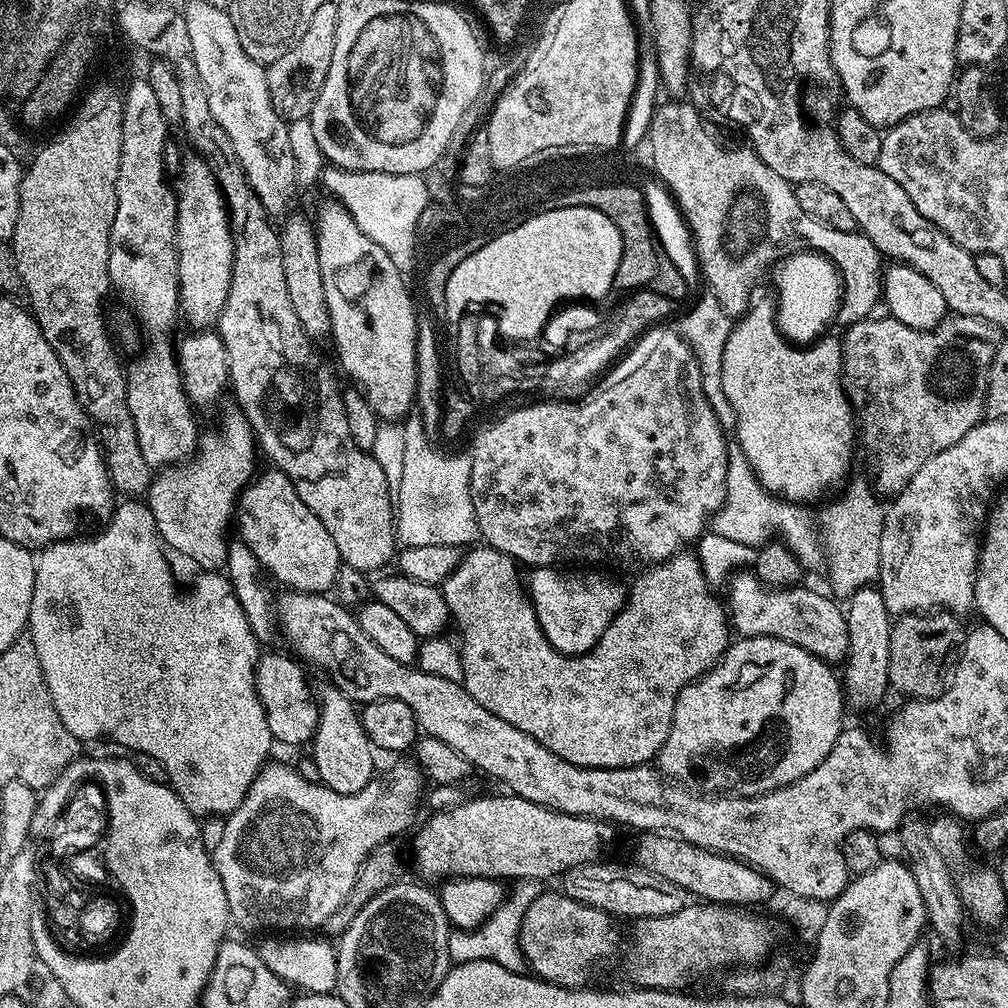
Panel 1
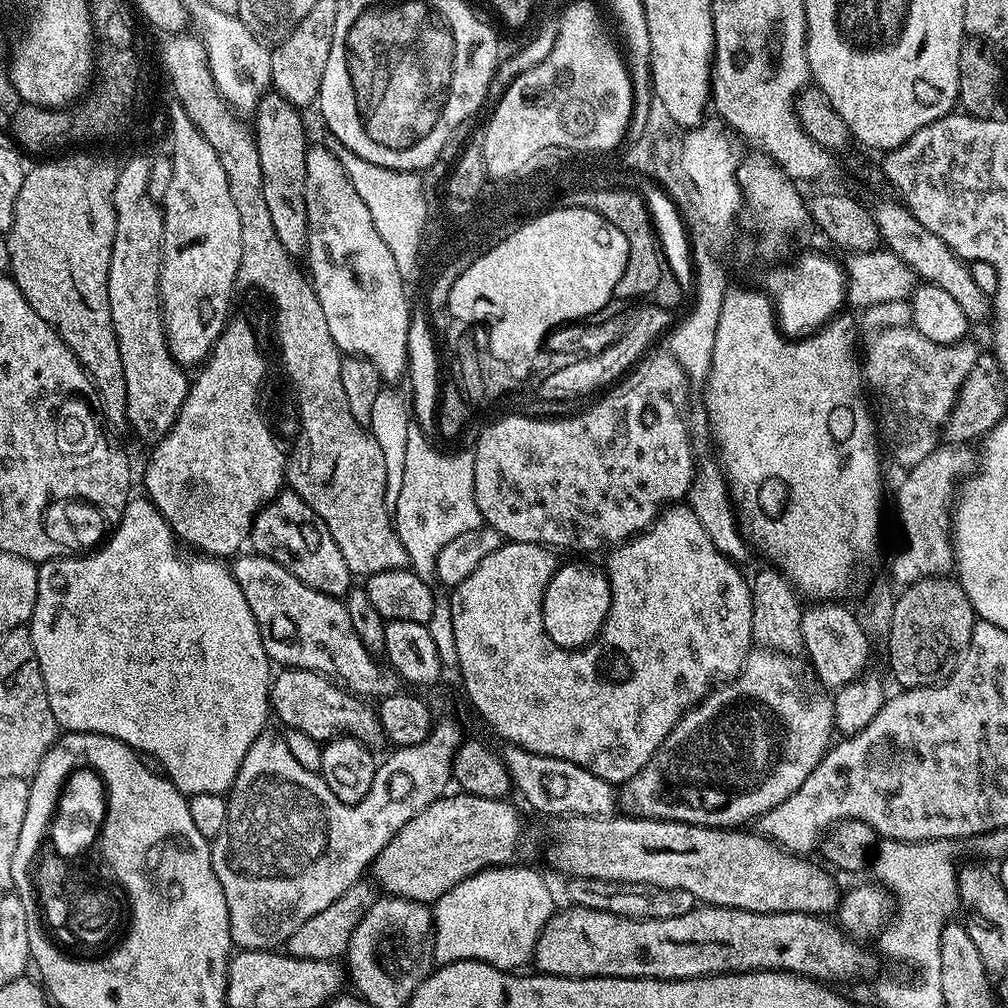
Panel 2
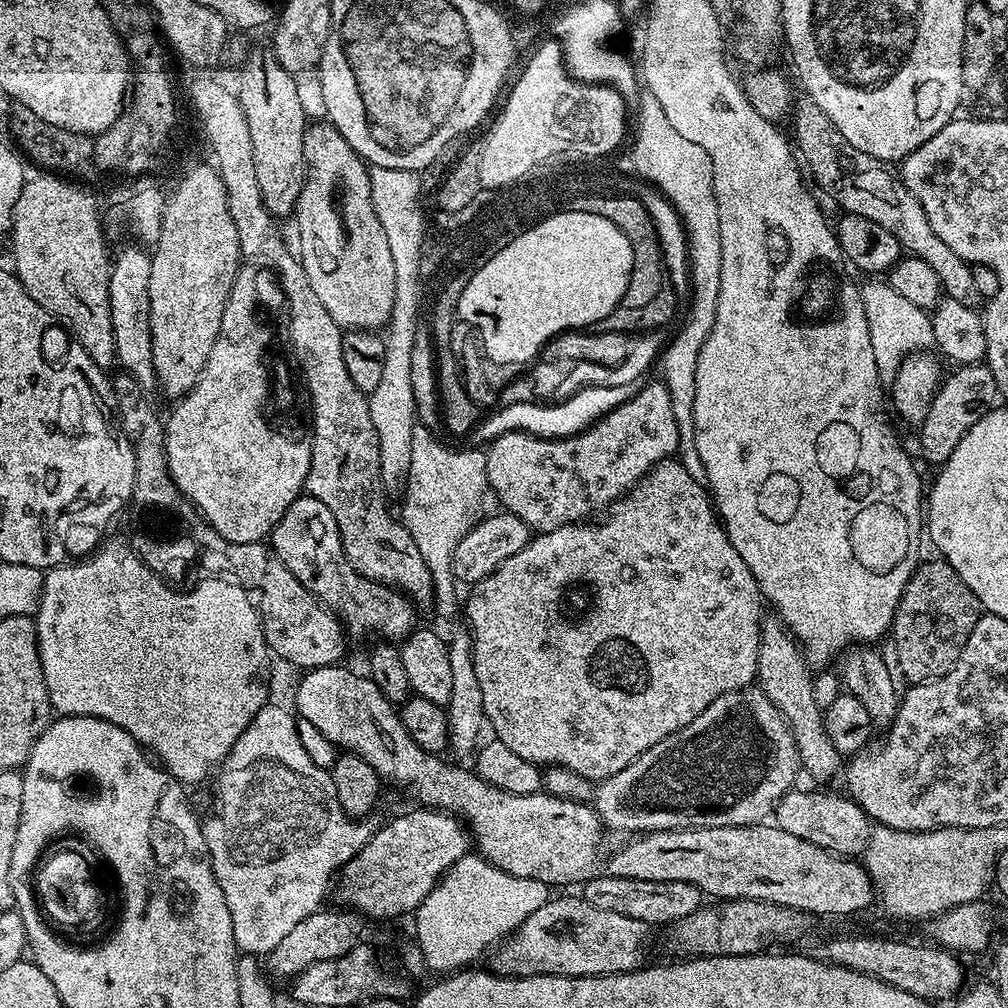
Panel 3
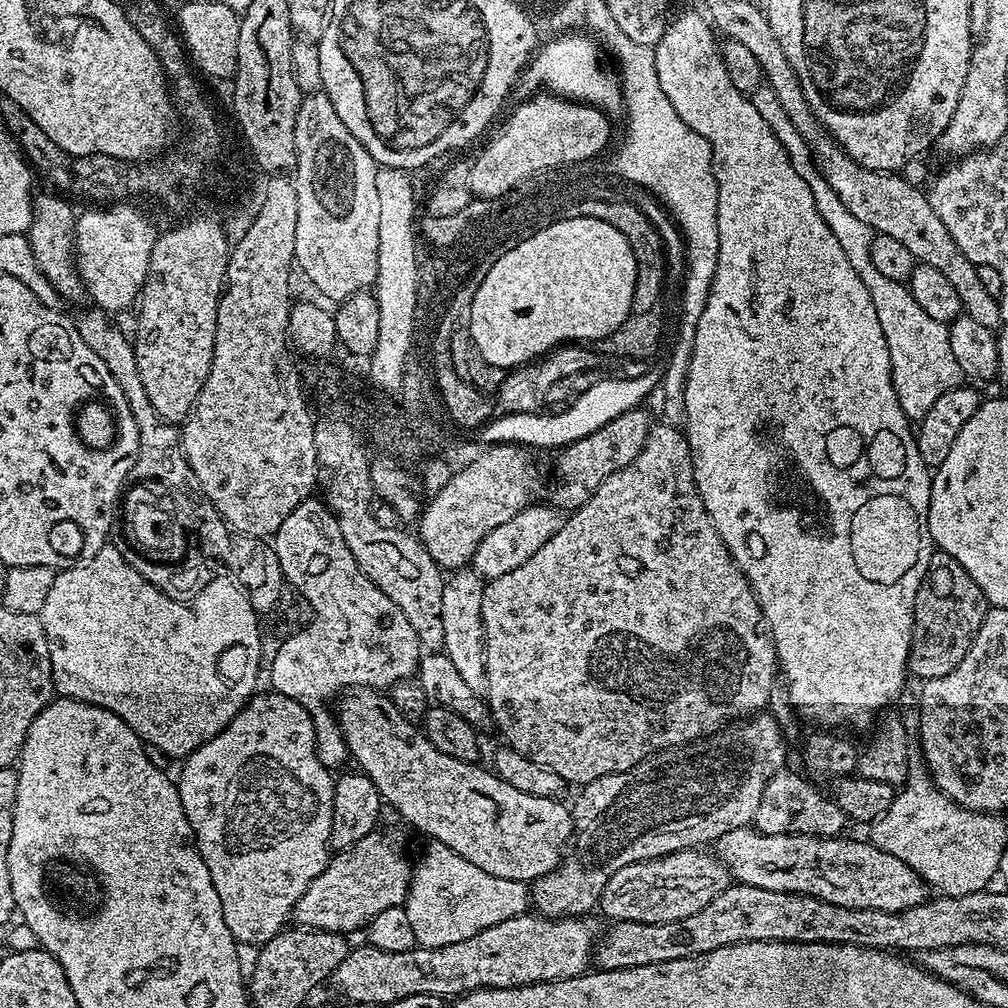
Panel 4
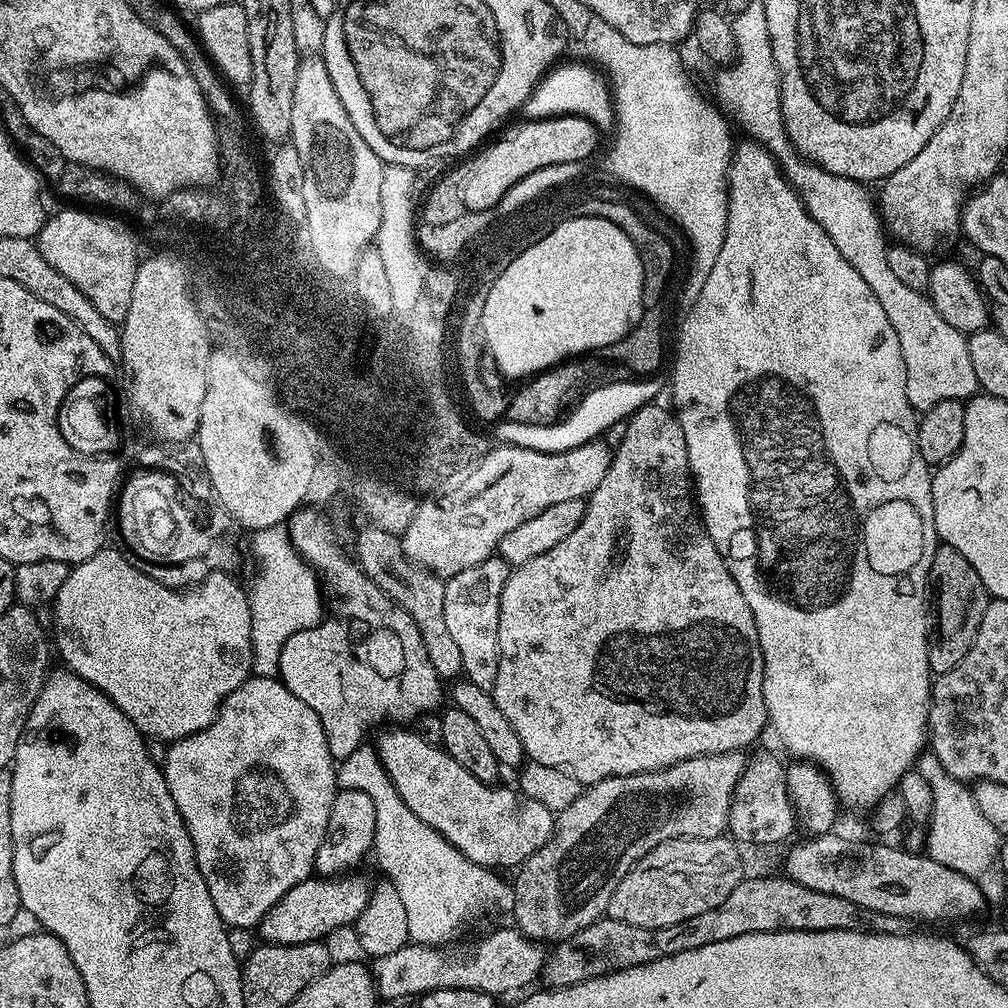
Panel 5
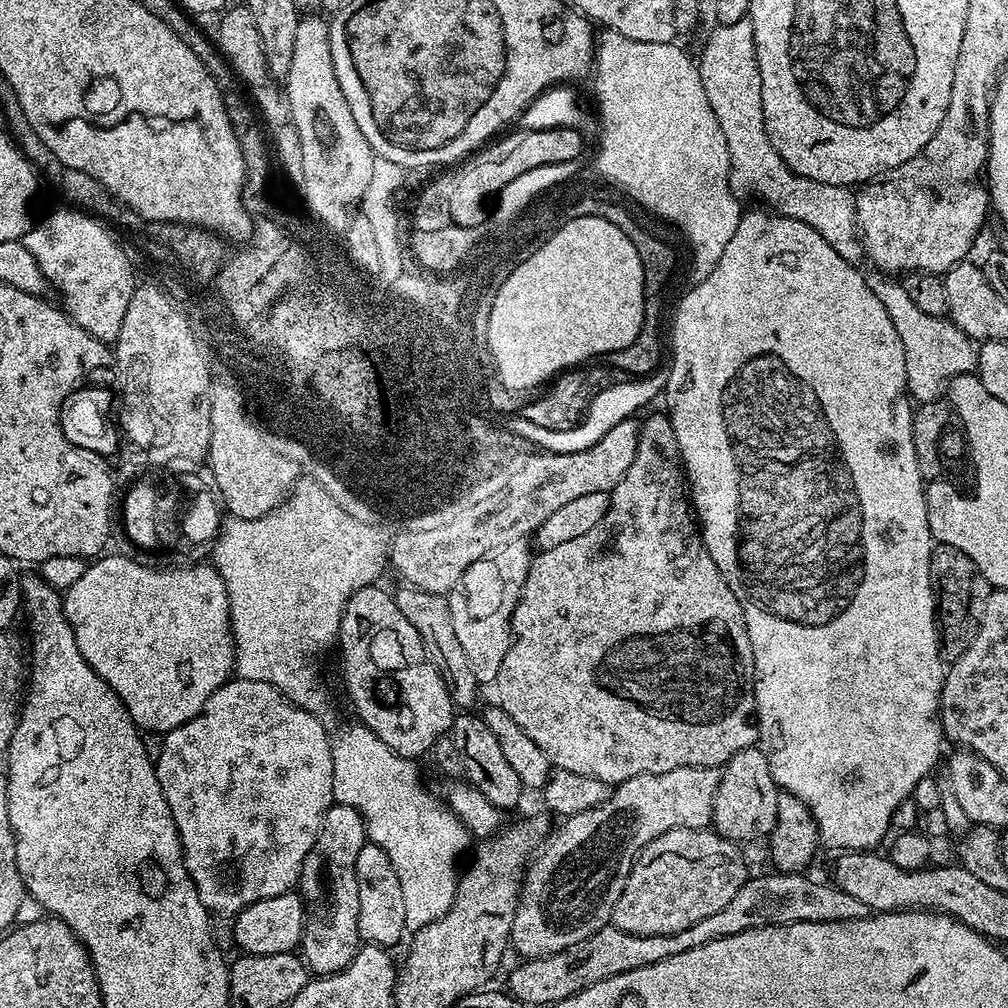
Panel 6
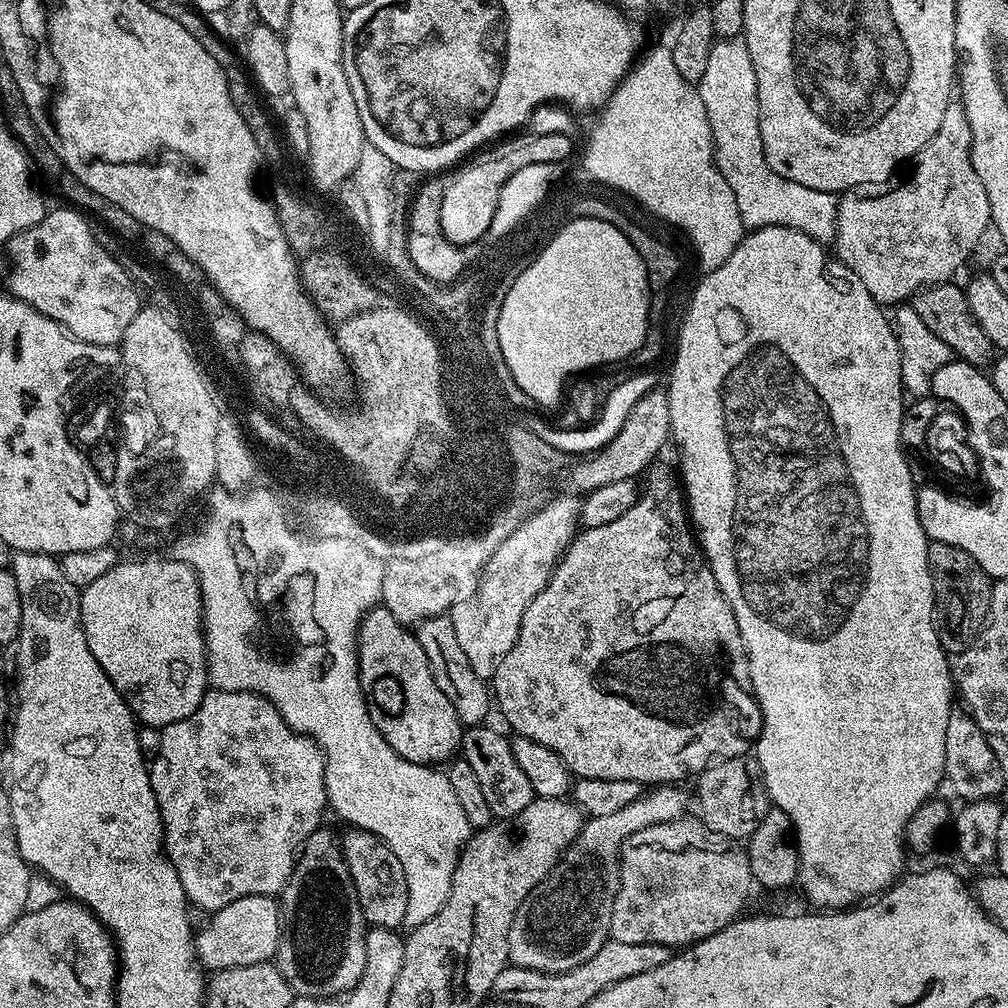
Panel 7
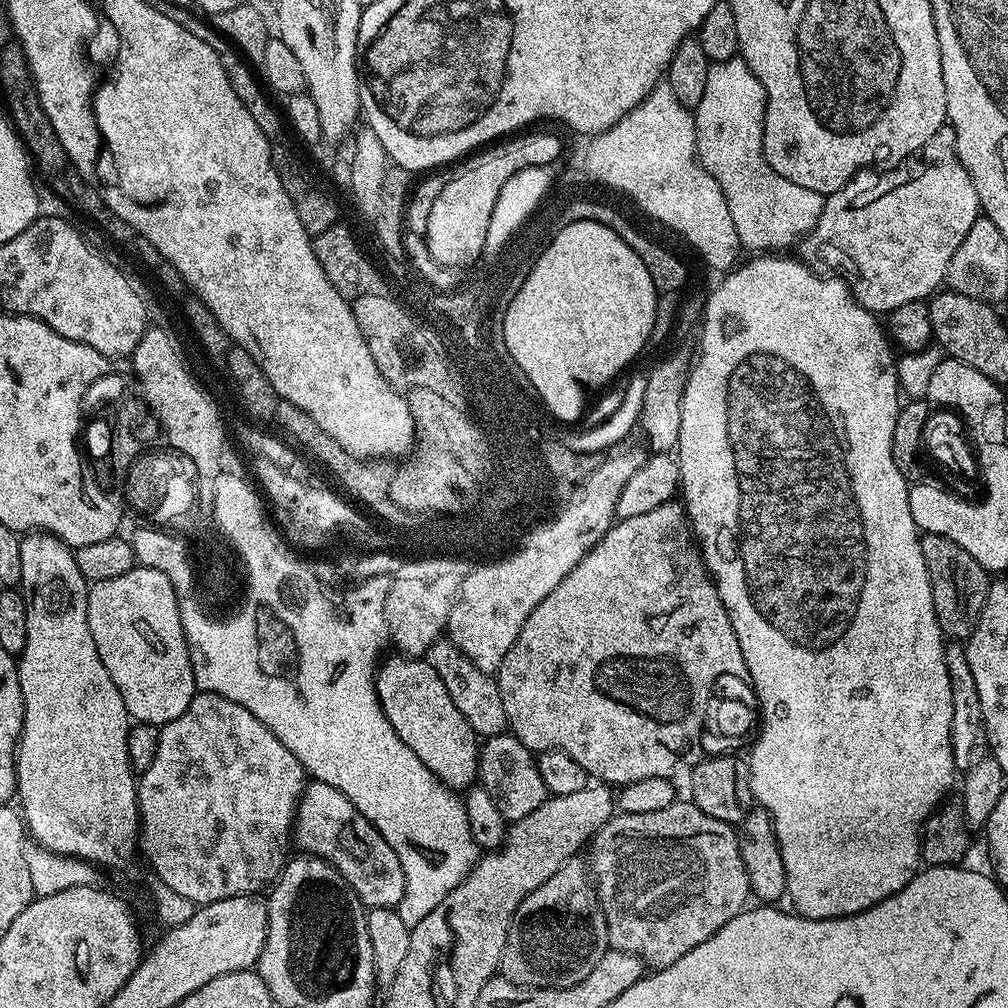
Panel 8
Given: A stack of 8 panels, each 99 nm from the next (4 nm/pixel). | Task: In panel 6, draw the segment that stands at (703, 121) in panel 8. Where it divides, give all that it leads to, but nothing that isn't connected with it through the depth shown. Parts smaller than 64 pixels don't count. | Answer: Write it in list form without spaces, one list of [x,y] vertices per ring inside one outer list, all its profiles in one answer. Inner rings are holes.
[[[745,18],[742,22],[717,24],[707,35],[704,53],[698,56],[698,67],[706,98],[710,98],[710,110],[714,110],[714,118],[718,118],[726,137],[732,167],[728,172],[728,185],[733,194],[737,198],[756,195],[765,209],[814,226],[842,258],[863,261],[864,243],[860,241],[860,230],[856,227],[856,192],[846,186],[830,186],[794,174],[794,170],[782,162],[778,150],[770,146],[762,114],[762,74],[758,74],[751,20]]]

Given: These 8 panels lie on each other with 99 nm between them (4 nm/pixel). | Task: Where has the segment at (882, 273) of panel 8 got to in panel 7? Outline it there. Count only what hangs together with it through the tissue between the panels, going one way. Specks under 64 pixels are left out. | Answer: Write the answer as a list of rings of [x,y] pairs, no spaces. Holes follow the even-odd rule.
[[[963,104],[946,106],[938,134],[912,157],[910,167],[897,184],[860,184],[838,200],[835,259],[852,268],[882,306],[899,305],[921,288],[951,281],[992,223],[986,186],[972,165],[972,131]]]

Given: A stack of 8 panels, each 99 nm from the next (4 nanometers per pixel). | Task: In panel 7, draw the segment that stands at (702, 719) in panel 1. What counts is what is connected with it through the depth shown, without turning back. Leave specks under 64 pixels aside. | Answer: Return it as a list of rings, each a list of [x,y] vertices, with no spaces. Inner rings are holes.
[[[661,784],[645,791],[640,799],[630,802],[630,806],[623,810],[585,819],[584,827],[575,842],[562,853],[559,862],[526,898],[526,902],[522,902],[518,914],[514,914],[507,939],[509,965],[543,972],[569,972],[574,970],[574,966],[582,966],[582,962],[590,962],[590,958],[594,958],[594,954],[602,950],[604,943],[610,939],[610,918],[614,910],[614,898],[620,889],[620,849],[626,838],[630,838],[630,834],[638,834],[638,830],[646,830],[646,826],[681,819],[687,813],[684,811],[688,808],[688,800],[680,788],[683,787]],[[592,840],[604,843],[604,860],[598,849],[591,848]]]

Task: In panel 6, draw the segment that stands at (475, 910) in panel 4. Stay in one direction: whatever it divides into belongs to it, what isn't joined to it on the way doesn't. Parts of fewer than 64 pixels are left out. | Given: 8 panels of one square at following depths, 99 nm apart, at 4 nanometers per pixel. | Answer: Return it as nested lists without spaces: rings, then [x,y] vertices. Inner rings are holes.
[[[352,722],[337,736],[335,733],[332,761],[332,799],[337,804],[354,806],[364,819],[367,839],[386,850],[386,858],[390,858],[398,873],[398,883],[402,885],[407,931],[413,933],[430,922],[441,920],[454,902],[458,879],[456,859],[470,841],[464,823],[441,797],[439,800],[420,781],[420,772],[409,757],[390,750],[378,734],[362,723]]]

